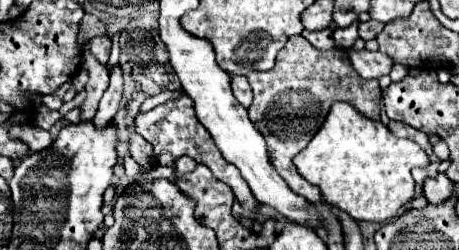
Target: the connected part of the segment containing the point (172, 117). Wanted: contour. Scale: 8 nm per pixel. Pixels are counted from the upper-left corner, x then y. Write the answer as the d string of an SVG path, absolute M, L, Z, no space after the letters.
M181 94L181 98L177 98L177 100L169 100L169 102L165 102L165 104L159 104L157 108L149 110L147 114L137 114L137 116L135 116L135 132L141 134L141 136L153 146L157 164L175 168L175 160L189 154L195 162L205 164L217 178L221 178L221 180L233 190L235 198L239 200L239 204L241 204L245 210L257 212L259 202L257 202L255 196L251 194L247 182L241 178L239 170L237 170L231 162L225 162L225 158L219 154L217 146L213 144L211 134L207 134L205 126L201 126L201 122L195 118L195 110L193 110L191 98L187 98L185 94Z

